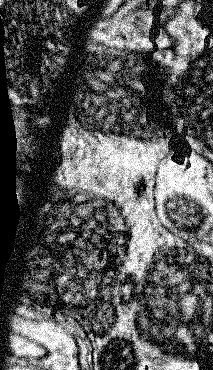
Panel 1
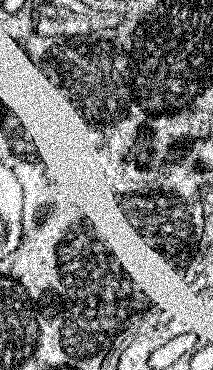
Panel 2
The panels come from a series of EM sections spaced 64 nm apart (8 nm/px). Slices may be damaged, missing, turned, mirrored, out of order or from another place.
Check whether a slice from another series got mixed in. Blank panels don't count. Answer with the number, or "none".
none

